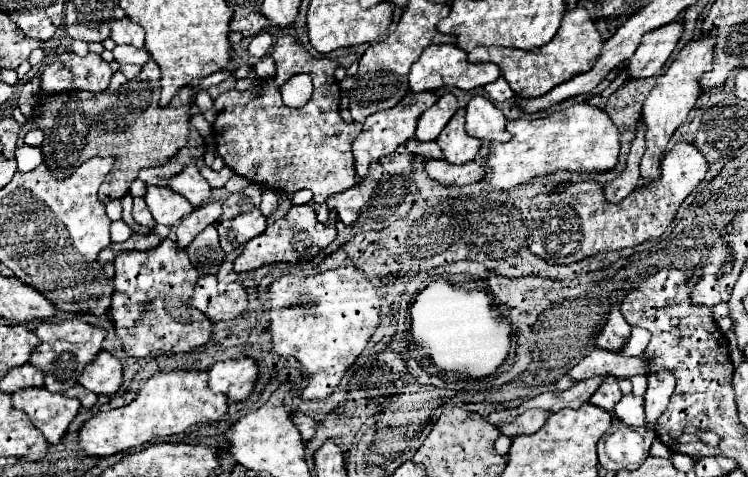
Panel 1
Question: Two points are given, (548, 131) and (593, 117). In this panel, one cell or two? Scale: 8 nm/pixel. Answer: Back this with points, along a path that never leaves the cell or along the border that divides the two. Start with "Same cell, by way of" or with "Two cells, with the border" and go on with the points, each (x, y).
Same cell, by way of (575, 127)

